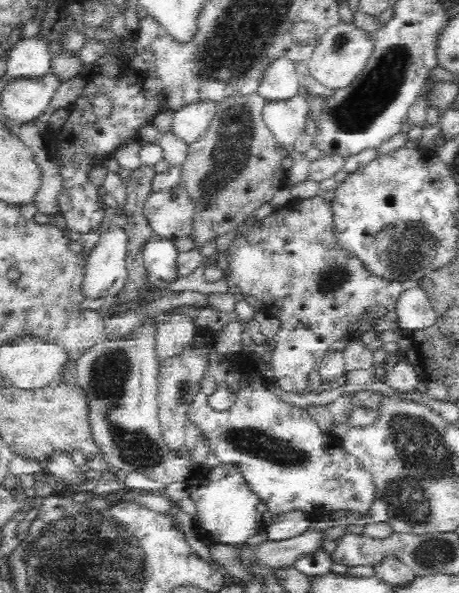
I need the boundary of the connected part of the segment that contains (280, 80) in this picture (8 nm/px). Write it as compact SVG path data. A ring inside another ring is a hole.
M289 56L268 60L257 81L257 92L270 102L284 101L298 93L295 62Z

